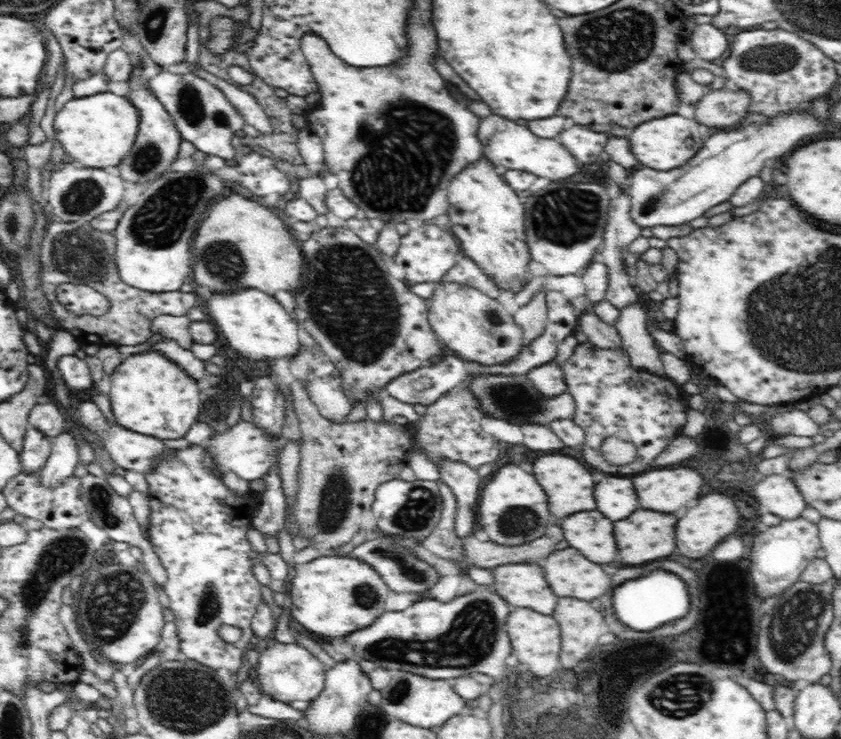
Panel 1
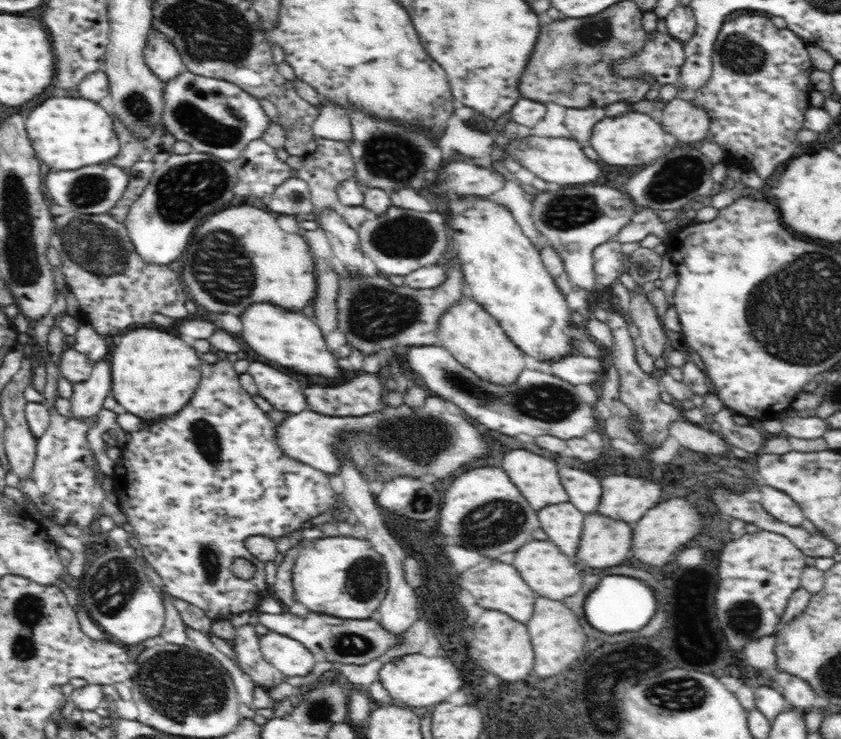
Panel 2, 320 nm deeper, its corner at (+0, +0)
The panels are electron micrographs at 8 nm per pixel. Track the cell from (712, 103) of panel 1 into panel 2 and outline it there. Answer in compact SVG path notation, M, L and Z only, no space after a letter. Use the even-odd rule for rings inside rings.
M674 98L666 103L656 117L664 132L675 136L678 144L699 144L701 140L706 139L706 132L710 126L710 117L706 109L697 108L691 102L680 98Z

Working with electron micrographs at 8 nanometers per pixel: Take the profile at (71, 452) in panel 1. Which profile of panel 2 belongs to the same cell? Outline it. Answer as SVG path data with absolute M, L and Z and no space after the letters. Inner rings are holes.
M106 354L104 358L100 360L94 360L94 366L92 366L92 372L90 378L86 382L73 383L73 394L71 398L72 415L76 418L88 418L88 416L94 416L98 414L100 410L104 408L103 402L111 395L112 386L112 369L109 362L110 354Z

